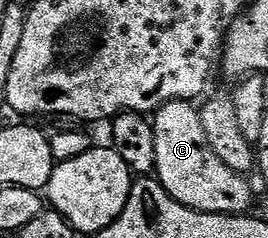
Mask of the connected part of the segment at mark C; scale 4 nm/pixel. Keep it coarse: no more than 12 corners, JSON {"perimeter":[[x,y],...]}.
{"perimeter":[[199,106],[150,119],[154,177],[185,208],[246,215],[251,186],[209,148]]}

